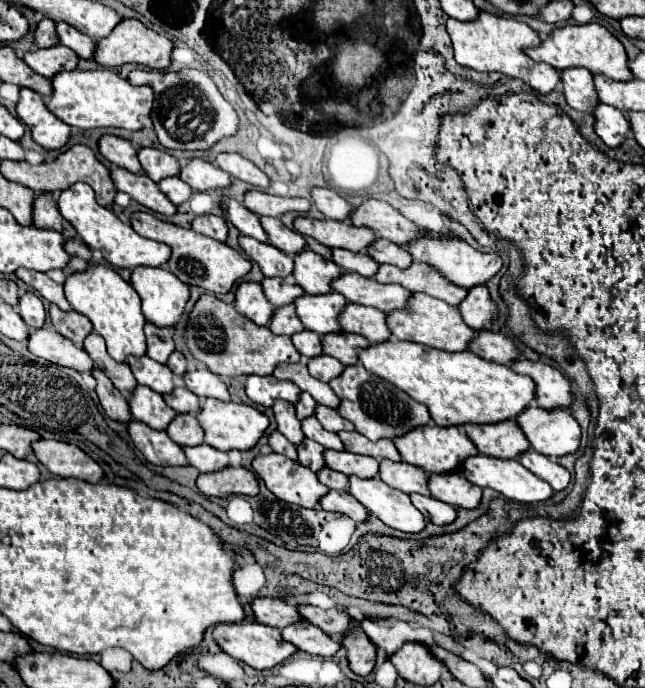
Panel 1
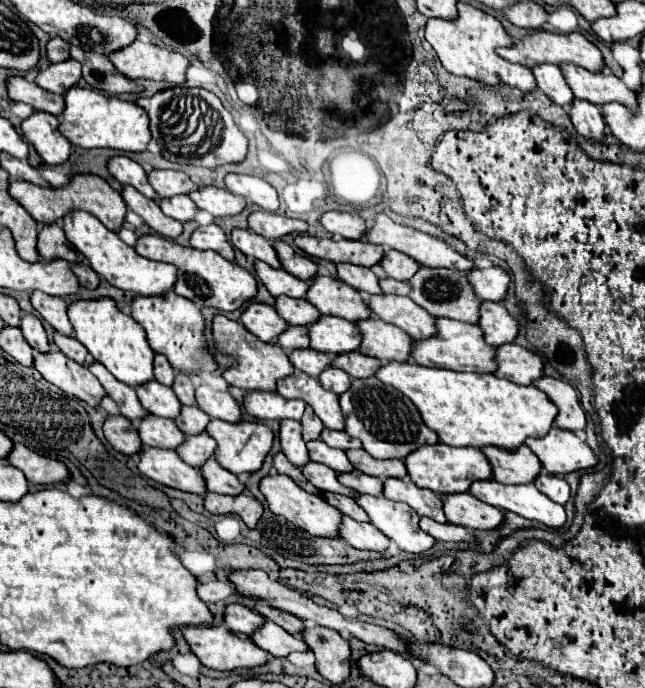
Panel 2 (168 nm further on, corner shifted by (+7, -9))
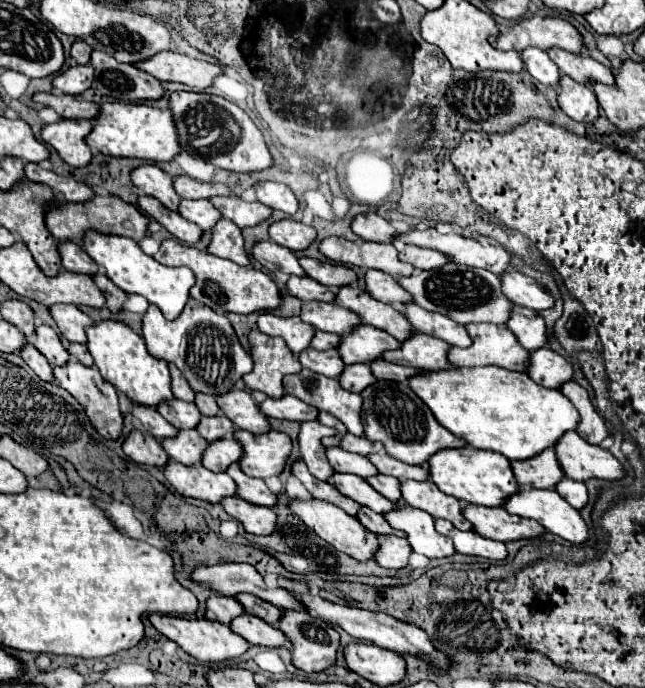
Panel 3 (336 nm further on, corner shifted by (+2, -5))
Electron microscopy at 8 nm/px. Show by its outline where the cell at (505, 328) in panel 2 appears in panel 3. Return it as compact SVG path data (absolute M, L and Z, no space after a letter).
M517 307L517 311L513 311L513 319L509 321L507 327L517 335L519 343L527 351L537 351L541 347L547 347L547 343L549 343L547 325L537 311Z

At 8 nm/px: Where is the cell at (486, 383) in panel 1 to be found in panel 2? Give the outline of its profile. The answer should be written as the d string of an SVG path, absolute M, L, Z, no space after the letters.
M390 361L374 375L382 383L404 393L438 439L454 447L480 449L484 445L496 445L502 449L516 449L526 437L546 435L556 417L554 403L534 385L516 385L490 373L458 373L424 367L414 361Z

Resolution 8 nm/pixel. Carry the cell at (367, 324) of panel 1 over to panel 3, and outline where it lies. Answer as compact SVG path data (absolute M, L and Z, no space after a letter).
M415 333L411 339L407 339L403 343L401 349L387 351L383 355L383 359L389 363L411 365L411 367L425 369L425 371L443 371L443 369L453 367L447 359L449 349L451 349L451 345L437 337Z

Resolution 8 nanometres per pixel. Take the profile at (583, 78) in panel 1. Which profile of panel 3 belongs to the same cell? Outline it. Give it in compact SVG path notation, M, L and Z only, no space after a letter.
M527 47L527 49L521 51L521 59L525 63L525 69L531 73L531 77L541 81L543 85L557 87L557 83L559 83L559 69L549 59L549 55L545 51L535 49L535 47Z

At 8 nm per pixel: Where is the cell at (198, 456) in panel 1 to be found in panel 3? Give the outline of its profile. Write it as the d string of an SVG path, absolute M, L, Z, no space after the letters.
M233 463L233 467L229 467L227 473L235 479L241 499L245 499L245 501L249 501L253 505L263 505L263 507L277 505L277 495L265 485L265 481L255 479L255 477L247 477L241 471L239 463Z

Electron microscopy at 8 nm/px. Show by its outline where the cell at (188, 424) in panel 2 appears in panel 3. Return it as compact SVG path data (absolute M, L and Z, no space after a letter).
M221 413L215 417L203 417L201 423L197 425L197 431L203 439L207 441L217 441L217 439L233 439L235 425Z

